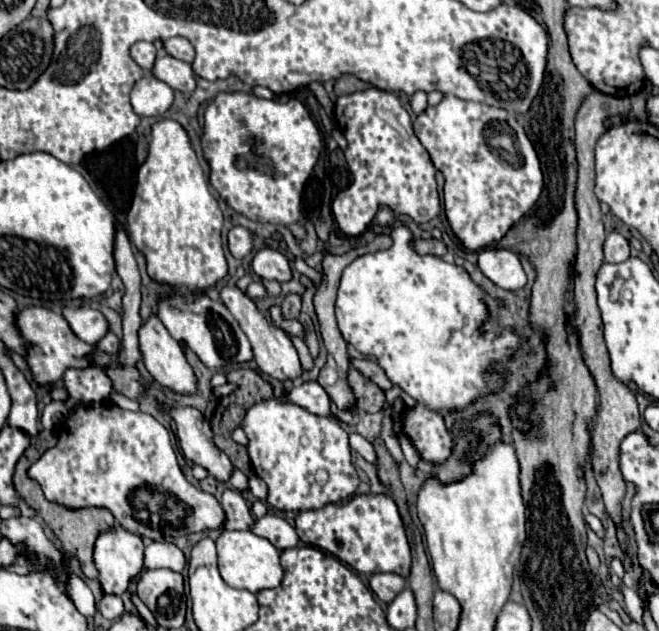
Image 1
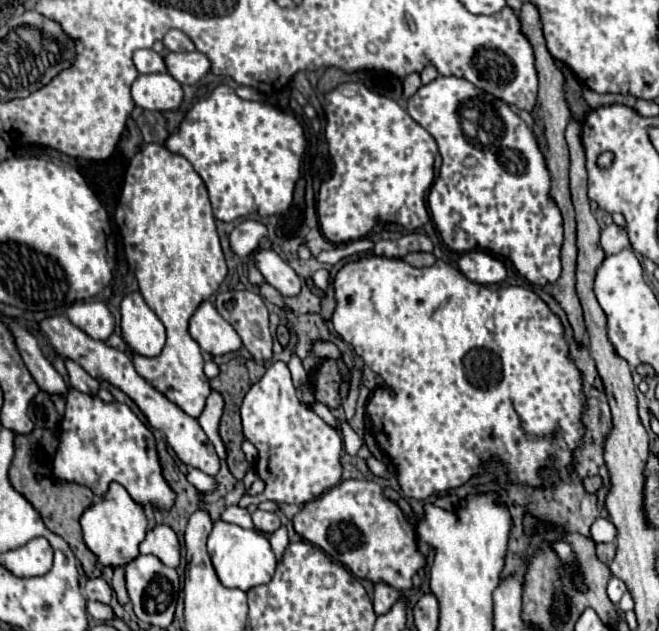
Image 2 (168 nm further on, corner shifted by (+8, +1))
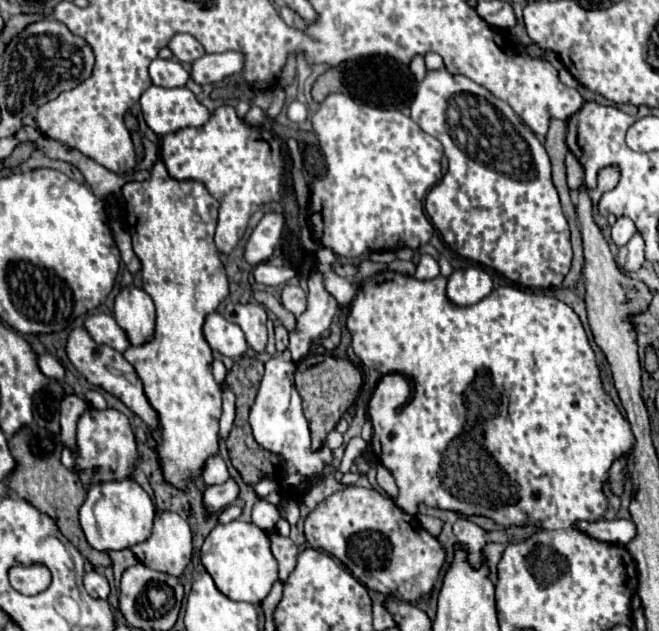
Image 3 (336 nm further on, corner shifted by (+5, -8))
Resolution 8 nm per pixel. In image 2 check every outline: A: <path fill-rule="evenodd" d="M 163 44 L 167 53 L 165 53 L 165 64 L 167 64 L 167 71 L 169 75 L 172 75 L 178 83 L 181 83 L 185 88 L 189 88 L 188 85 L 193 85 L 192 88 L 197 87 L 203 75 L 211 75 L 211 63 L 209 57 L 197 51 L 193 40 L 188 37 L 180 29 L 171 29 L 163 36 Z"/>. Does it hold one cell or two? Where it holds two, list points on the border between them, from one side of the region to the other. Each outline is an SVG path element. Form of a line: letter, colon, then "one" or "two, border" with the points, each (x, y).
A: two, border (195, 50), (181, 51), (167, 52)

